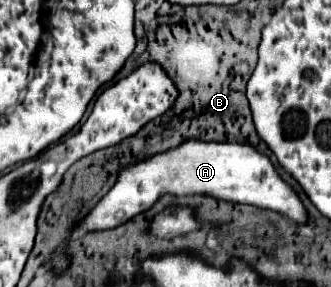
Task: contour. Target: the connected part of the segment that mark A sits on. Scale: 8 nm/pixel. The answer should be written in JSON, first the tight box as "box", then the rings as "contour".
{"box":[81,140,307,230],"contour":[[[187,140],[179,148],[155,154],[143,162],[127,166],[119,172],[115,186],[101,198],[101,202],[89,212],[81,222],[83,230],[105,230],[115,228],[129,218],[149,210],[155,202],[165,196],[213,196],[215,200],[253,204],[259,208],[269,208],[279,214],[289,216],[297,224],[305,224],[307,212],[299,196],[279,178],[269,158],[259,154],[253,146],[247,144],[229,144],[229,142],[201,142]]]}

